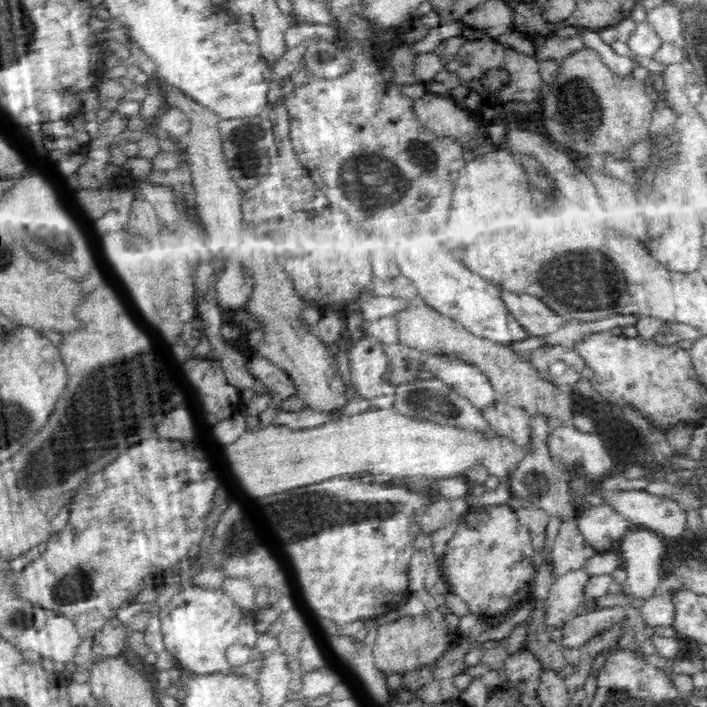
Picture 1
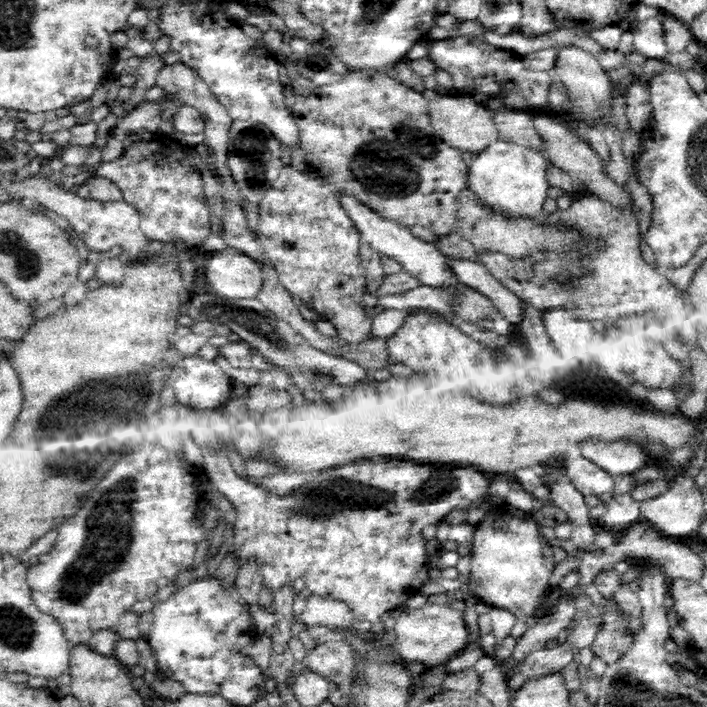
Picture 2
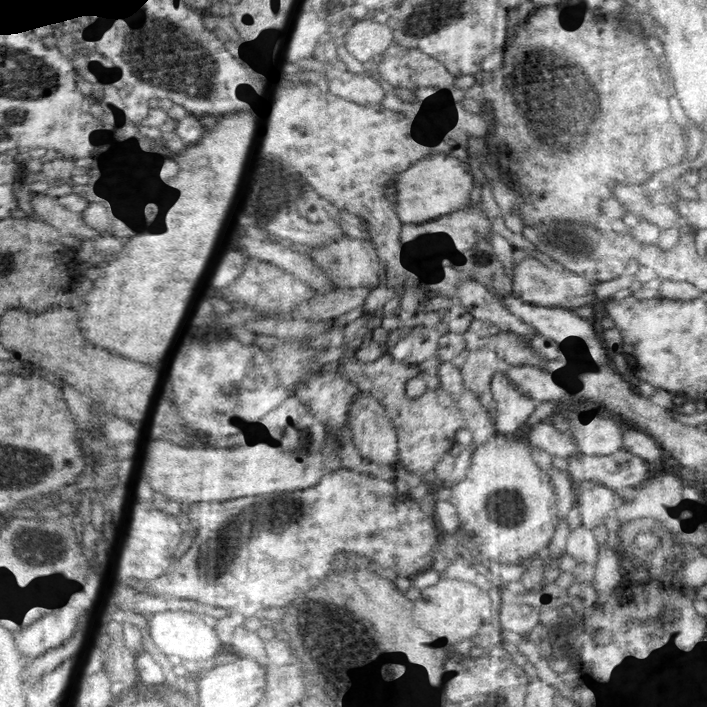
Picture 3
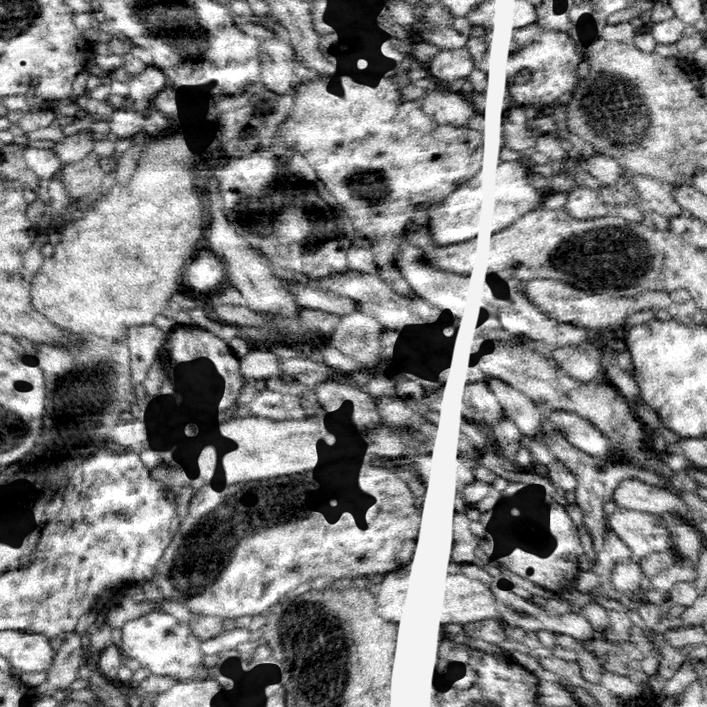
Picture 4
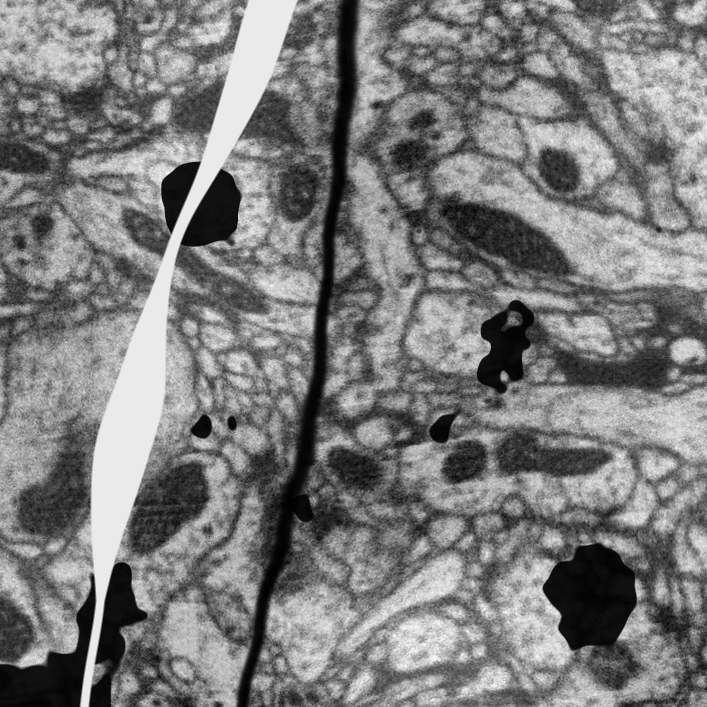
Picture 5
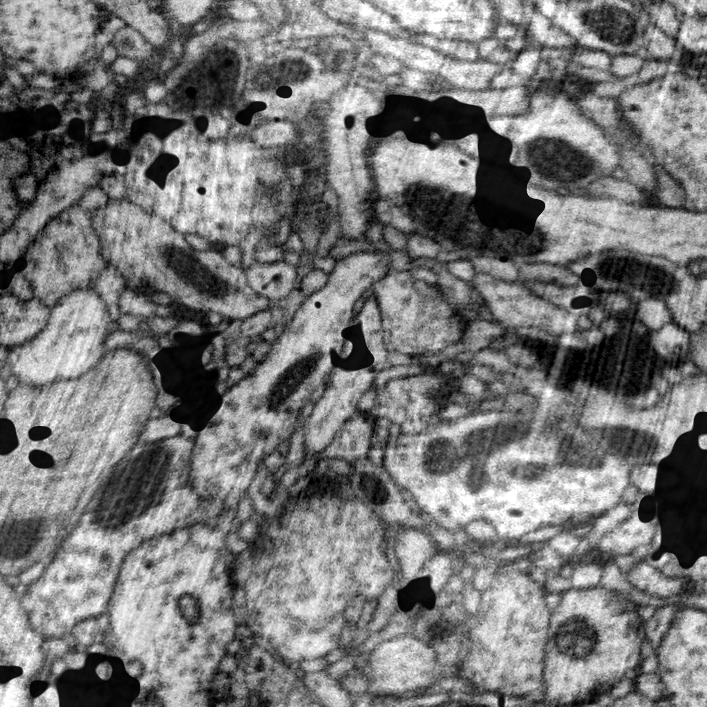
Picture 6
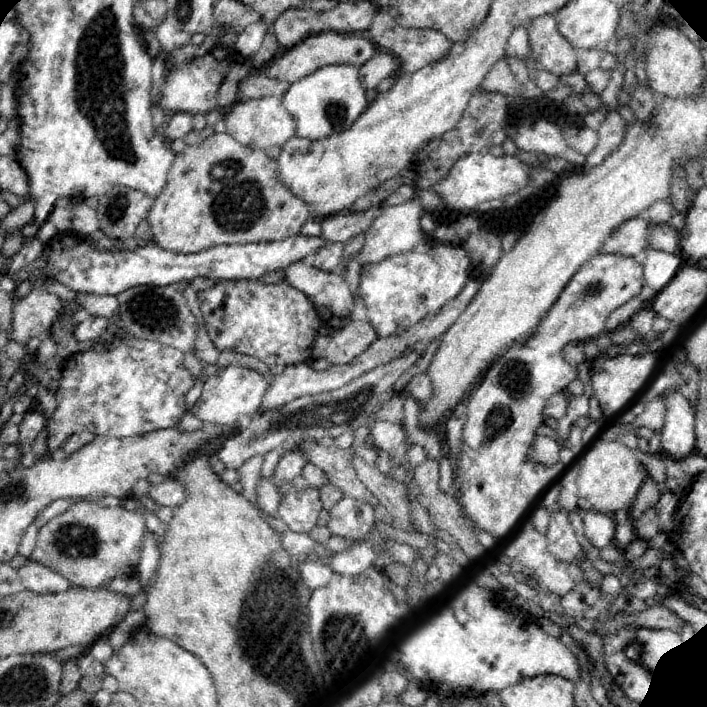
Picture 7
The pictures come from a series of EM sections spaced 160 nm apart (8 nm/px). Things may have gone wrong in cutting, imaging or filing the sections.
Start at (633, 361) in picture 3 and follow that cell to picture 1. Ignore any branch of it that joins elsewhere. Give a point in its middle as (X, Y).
(660, 381)

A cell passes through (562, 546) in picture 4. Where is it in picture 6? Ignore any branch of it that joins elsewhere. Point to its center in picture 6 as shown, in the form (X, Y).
(507, 657)

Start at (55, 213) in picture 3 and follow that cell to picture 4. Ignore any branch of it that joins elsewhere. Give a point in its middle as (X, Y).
(6, 161)

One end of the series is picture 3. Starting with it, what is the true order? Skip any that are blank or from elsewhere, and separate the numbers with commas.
3, 4, 1, 2, 7, 5, 6

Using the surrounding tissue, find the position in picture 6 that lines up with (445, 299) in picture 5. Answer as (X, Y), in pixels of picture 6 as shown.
(410, 289)

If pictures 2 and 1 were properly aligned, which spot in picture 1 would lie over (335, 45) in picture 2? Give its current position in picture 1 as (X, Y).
(331, 49)

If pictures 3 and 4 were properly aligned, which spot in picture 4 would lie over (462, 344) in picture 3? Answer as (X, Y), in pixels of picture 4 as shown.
(484, 373)

